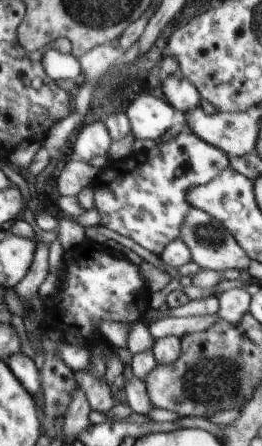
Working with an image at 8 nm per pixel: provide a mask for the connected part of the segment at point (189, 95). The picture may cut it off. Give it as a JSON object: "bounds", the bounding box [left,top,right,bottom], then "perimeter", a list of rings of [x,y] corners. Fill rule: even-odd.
{"bounds":[162,74,200,113],"perimeter":[[[181,74],[168,75],[162,78],[162,91],[167,102],[175,109],[187,113],[200,106],[200,93],[191,81]]]}

